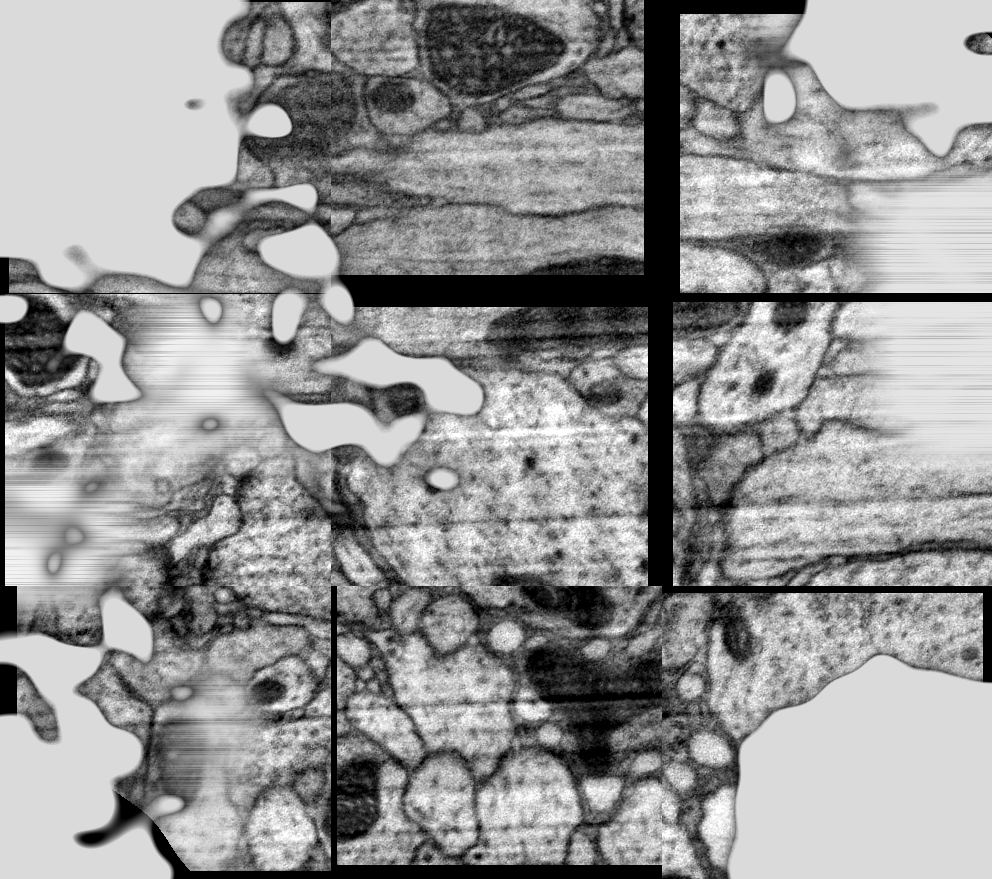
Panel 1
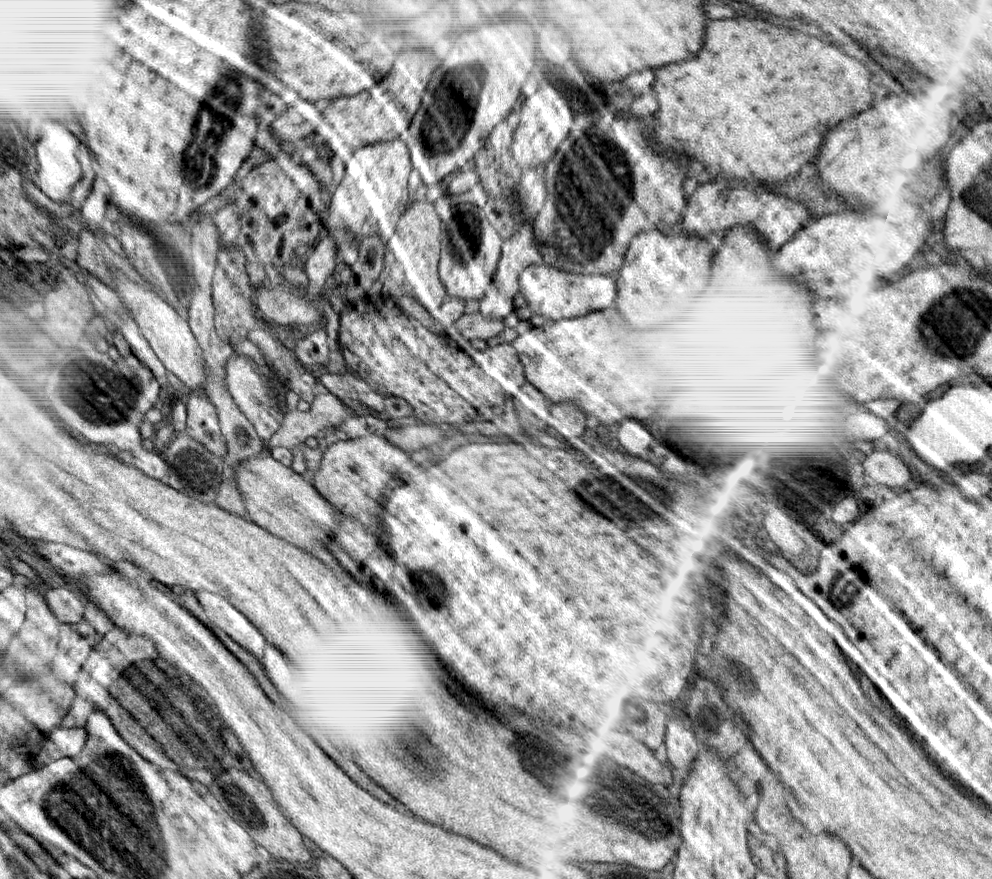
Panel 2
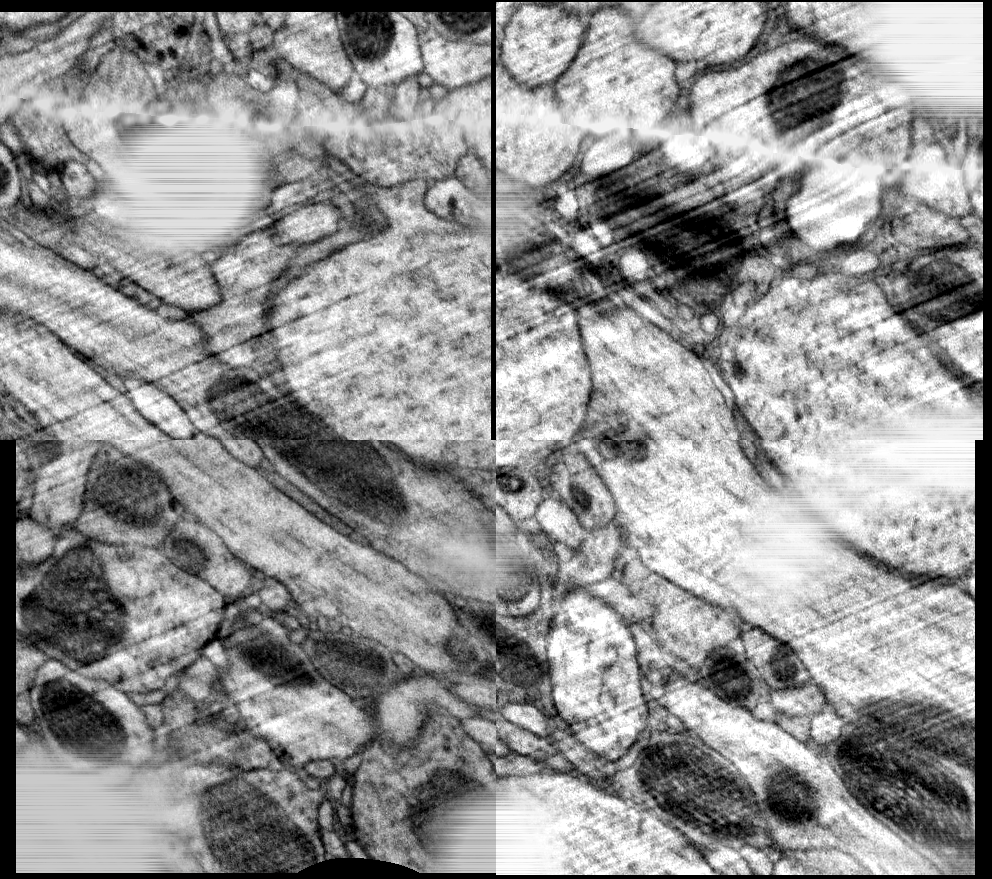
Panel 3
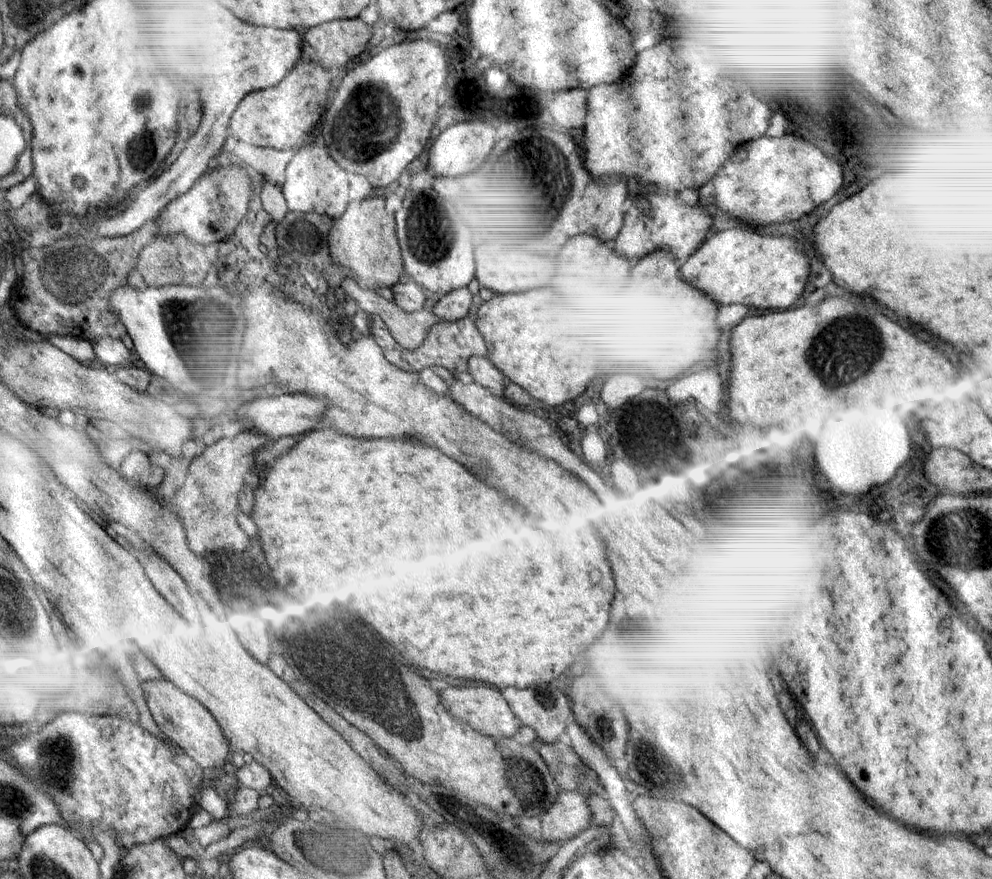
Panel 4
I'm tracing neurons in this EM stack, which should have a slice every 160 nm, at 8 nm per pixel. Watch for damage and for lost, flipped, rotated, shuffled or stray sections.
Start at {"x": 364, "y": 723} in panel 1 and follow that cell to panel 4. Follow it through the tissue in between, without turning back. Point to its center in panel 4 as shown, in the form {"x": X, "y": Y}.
{"x": 501, "y": 268}

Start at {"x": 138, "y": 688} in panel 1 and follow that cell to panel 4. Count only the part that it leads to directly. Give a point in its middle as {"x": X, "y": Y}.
{"x": 315, "y": 182}

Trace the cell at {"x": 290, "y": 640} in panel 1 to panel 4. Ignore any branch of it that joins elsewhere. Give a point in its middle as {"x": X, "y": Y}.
{"x": 366, "y": 241}

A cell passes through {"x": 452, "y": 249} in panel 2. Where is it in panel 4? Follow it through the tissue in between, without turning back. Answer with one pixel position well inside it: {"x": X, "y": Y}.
{"x": 437, "y": 248}

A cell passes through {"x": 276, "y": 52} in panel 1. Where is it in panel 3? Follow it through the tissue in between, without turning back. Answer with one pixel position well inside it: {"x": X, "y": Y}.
{"x": 29, "y": 543}

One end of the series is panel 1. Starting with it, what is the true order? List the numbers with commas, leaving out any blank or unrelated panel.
1, 2, 3, 4

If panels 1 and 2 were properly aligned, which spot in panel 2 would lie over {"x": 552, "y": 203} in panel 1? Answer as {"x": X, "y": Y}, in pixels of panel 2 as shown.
{"x": 486, "y": 851}

